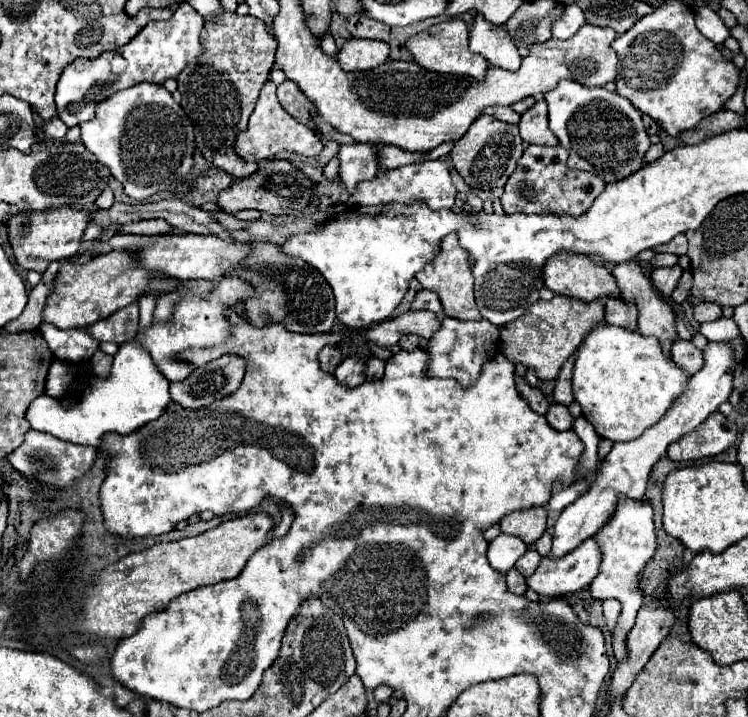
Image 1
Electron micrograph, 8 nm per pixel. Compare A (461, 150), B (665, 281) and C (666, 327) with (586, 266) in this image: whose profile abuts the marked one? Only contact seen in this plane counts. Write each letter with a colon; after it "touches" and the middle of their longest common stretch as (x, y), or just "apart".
A: apart
B: apart
C: touches (616, 282)

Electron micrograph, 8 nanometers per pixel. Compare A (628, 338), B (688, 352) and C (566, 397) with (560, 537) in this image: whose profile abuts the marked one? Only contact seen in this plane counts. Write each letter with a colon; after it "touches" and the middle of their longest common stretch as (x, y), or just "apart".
A: touches (658, 420)
B: touches (701, 367)
C: apart

